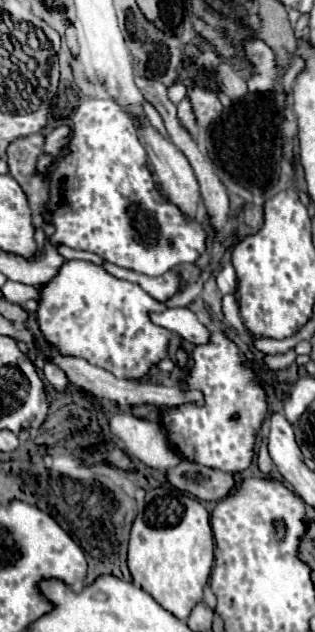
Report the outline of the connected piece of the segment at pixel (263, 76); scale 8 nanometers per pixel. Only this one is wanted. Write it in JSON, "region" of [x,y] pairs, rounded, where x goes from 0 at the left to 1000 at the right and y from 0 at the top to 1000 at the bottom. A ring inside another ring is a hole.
{"region":[[[790,63],[790,66],[778,66],[771,79],[778,79],[784,95],[810,104],[797,123],[784,127],[790,142],[797,146],[873,142],[879,127],[886,127],[886,114],[873,108],[867,79],[848,70],[835,70],[829,63]]]}

